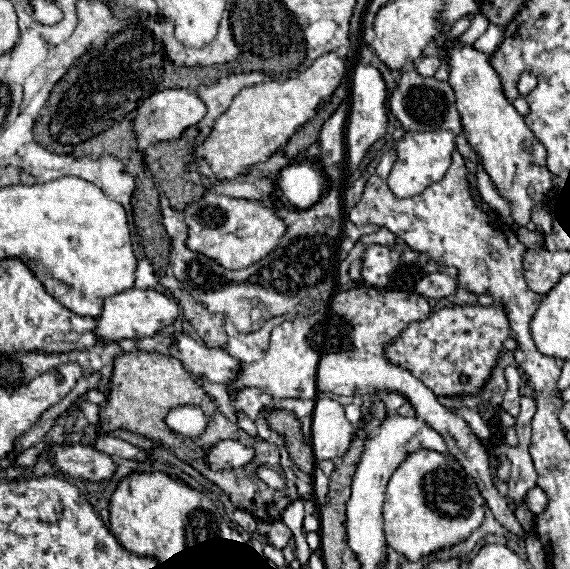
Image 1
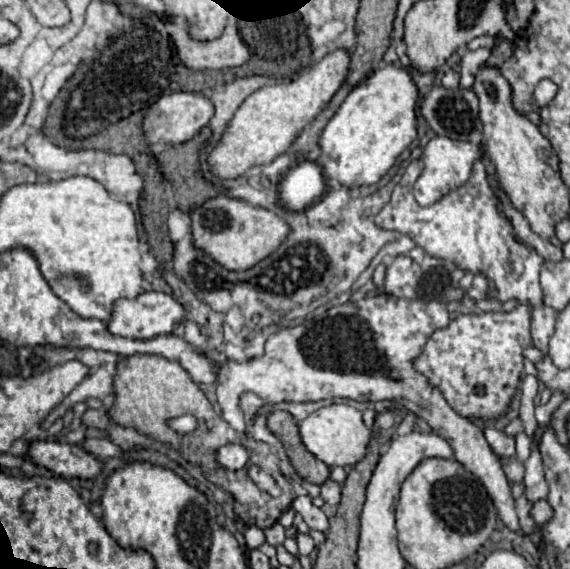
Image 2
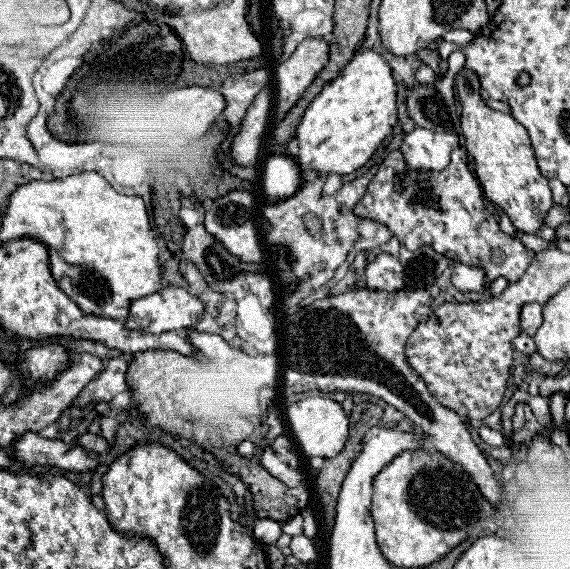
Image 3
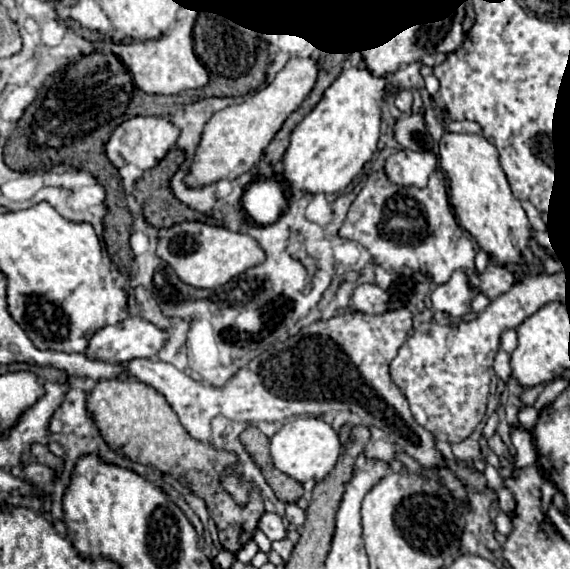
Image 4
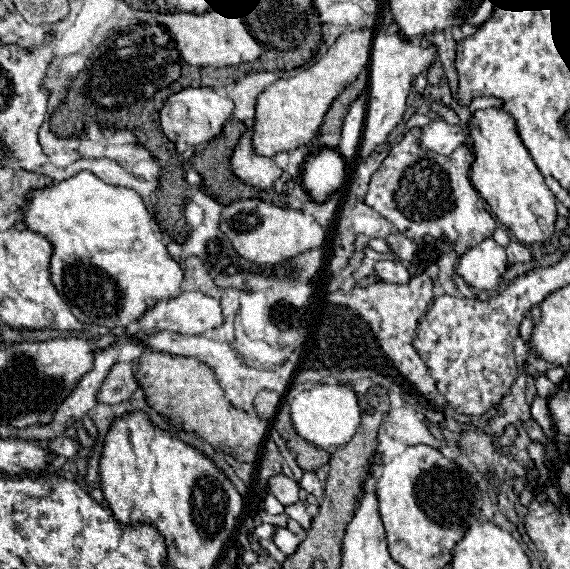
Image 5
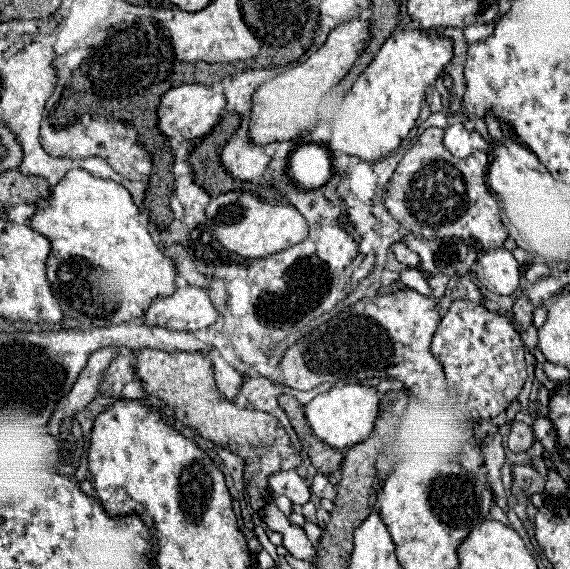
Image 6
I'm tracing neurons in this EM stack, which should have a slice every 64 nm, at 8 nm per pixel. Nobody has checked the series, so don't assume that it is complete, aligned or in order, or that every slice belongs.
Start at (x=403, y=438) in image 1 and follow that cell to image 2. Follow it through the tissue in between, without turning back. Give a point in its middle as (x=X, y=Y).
(x=379, y=565)

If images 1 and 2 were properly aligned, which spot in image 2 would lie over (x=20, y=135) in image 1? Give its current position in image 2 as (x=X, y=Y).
(x=26, y=135)

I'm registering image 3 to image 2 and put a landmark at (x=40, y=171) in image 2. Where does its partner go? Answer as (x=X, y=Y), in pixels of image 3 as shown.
(x=42, y=169)

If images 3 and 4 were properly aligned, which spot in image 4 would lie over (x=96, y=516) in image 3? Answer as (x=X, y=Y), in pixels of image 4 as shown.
(x=61, y=548)

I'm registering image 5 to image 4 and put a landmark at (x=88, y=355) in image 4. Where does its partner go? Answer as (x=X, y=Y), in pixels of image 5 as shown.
(x=131, y=327)

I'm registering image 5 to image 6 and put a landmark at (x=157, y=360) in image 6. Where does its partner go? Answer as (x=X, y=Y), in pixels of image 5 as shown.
(x=167, y=363)

